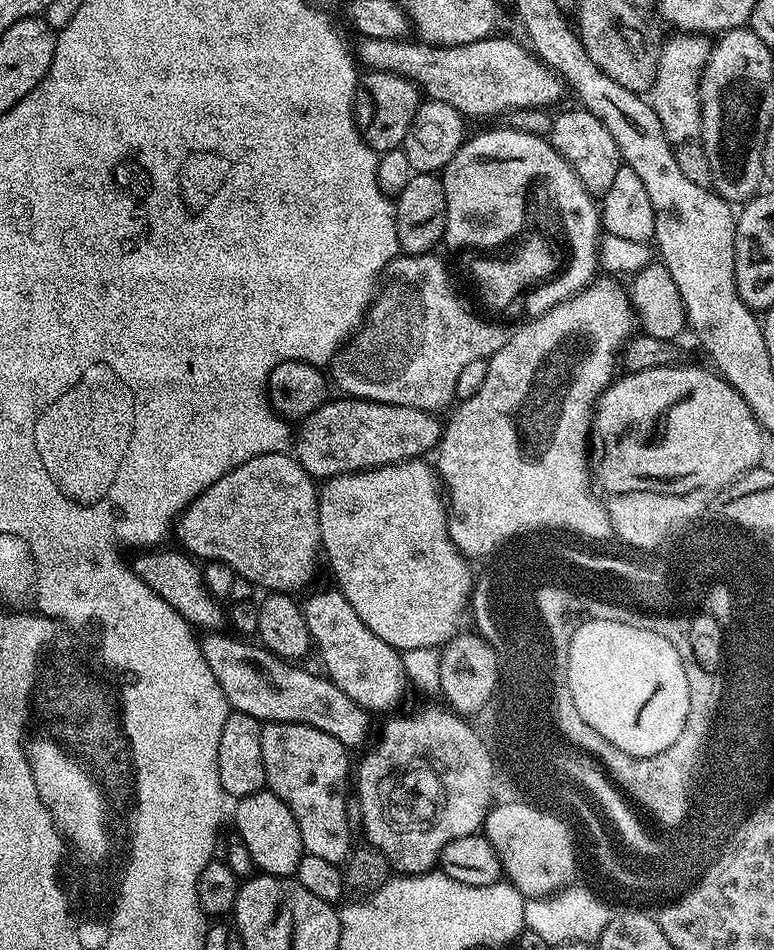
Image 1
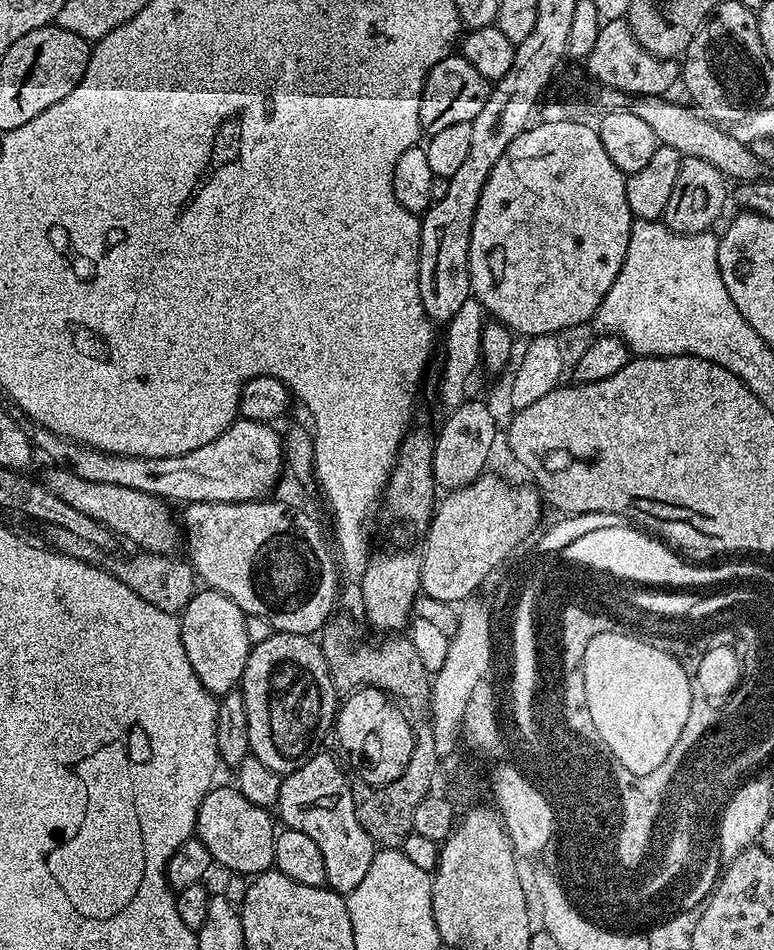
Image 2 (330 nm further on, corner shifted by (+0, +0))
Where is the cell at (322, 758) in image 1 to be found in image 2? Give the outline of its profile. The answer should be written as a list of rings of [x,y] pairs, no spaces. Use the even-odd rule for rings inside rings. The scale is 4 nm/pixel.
[[[309,755],[298,770],[281,779],[274,808],[280,811],[279,823],[283,827],[302,830],[302,834],[307,834],[318,845],[326,862],[327,887],[333,892],[347,894],[366,878],[366,870],[370,870],[378,848],[358,822],[350,780],[344,777],[334,757],[316,755]]]

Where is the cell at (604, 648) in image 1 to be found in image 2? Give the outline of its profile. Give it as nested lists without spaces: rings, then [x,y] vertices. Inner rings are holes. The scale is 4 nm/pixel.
[[[598,633],[590,640],[589,646],[586,647],[583,670],[586,678],[586,703],[590,705],[590,718],[594,722],[594,730],[599,743],[607,751],[611,752],[614,758],[618,758],[618,762],[622,762],[622,766],[626,767],[627,770],[633,771],[636,775],[650,774],[652,770],[657,769],[665,761],[675,742],[678,741],[683,726],[686,725],[686,718],[689,717],[691,702],[690,682],[683,670],[683,666],[671,654],[655,649],[654,646],[650,646],[644,641],[639,641],[638,638],[634,638],[626,633]]]

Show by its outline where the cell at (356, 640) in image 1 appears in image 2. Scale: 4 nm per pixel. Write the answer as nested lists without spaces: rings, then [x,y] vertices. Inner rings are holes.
[[[273,498],[247,500],[237,504],[226,502],[198,502],[183,510],[182,532],[195,575],[207,587],[226,594],[245,616],[257,615],[265,619],[275,631],[289,632],[295,636],[311,637],[319,633],[333,615],[336,604],[336,572],[338,564],[333,553],[324,545],[324,536],[316,520],[308,512],[283,504]]]

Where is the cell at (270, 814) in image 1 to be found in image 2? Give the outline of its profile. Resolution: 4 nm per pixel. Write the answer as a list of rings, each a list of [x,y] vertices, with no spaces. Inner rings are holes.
[[[213,786],[202,798],[196,815],[195,835],[210,850],[217,865],[229,868],[232,872],[241,872],[247,878],[255,878],[267,872],[274,865],[274,842],[277,829],[272,828],[269,809],[254,806],[235,786],[220,788]]]

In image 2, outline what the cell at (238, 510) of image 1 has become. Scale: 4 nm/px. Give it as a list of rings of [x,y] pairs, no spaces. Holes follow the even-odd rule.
[[[44,466],[38,473],[38,479],[41,484],[46,486],[46,490],[50,494],[54,494],[54,498],[62,498],[62,502],[67,502],[68,505],[74,506],[74,510],[78,510],[82,514],[86,514],[90,518],[94,518],[100,524],[107,526],[111,532],[116,533],[117,537],[129,540],[137,549],[145,552],[157,552],[172,554],[177,550],[176,547],[181,547],[182,544],[182,528],[172,517],[172,512],[167,503],[161,500],[158,496],[150,494],[142,494],[142,490],[126,490],[126,486],[118,486],[110,482],[86,482],[86,478],[78,478],[78,474],[70,474],[70,470],[58,468],[55,466]]]

